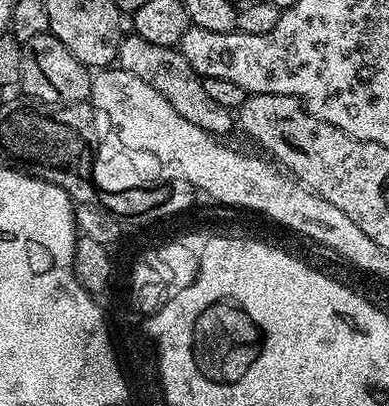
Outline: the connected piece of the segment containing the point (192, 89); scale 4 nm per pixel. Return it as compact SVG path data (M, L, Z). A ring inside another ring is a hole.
M129 35L120 41L120 50L116 56L119 68L130 71L130 75L138 75L142 83L150 83L182 119L194 123L194 127L202 127L202 131L213 135L224 135L234 129L233 110L221 107L219 103L207 93L204 82L190 67L190 63L180 54L179 48L171 45L159 45L158 43L146 43L146 39Z

